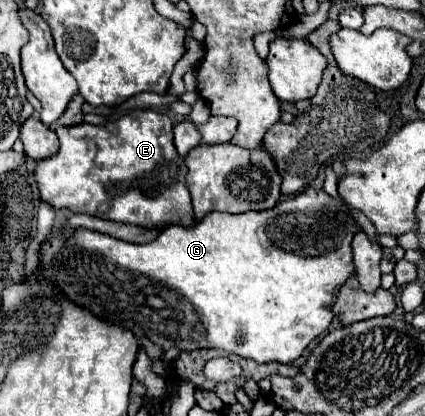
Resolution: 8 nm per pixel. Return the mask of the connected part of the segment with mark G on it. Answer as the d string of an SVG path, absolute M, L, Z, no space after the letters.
M306 188L304 192L296 194L294 198L286 198L280 200L272 210L264 210L264 212L244 212L244 214L224 214L224 212L212 212L206 214L200 222L196 222L194 228L180 228L180 226L170 226L164 228L164 234L160 234L160 238L156 238L150 244L128 244L122 242L118 238L100 234L100 232L92 232L92 230L76 230L74 236L70 236L68 240L62 238L58 232L52 234L50 240L46 240L42 244L40 250L40 268L38 274L48 276L50 280L54 280L60 290L76 304L84 306L86 310L90 310L92 314L96 314L98 318L118 324L122 328L128 328L130 332L134 332L136 338L148 338L154 344L162 346L164 350L176 346L180 350L200 350L200 348L222 348L226 352L238 354L242 358L250 358L256 362L282 362L282 364L290 364L296 358L302 356L302 352L306 350L306 346L320 336L324 330L328 330L334 312L334 300L336 294L340 292L340 286L356 274L356 266L352 262L352 238L356 232L360 232L360 224L356 222L356 218L352 216L352 212L348 210L346 204L342 204L342 200L332 198L330 194L326 194L324 190L316 190L316 188Z

